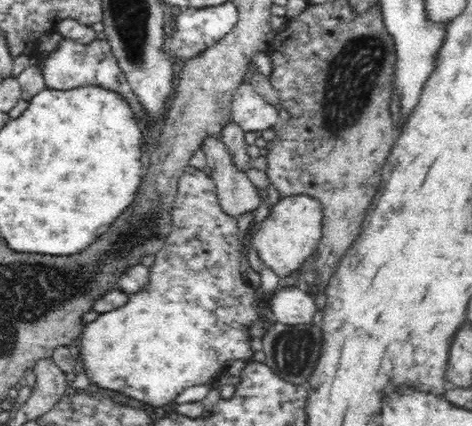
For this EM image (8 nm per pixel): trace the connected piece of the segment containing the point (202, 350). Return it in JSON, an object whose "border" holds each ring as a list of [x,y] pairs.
{"border":[[[189,164],[183,176],[178,180],[177,187],[177,196],[174,198],[170,210],[172,228],[164,240],[163,248],[160,248],[159,252],[154,254],[155,261],[149,267],[149,284],[143,290],[129,295],[129,300],[123,306],[111,309],[106,313],[100,313],[95,320],[85,324],[80,335],[78,347],[79,353],[81,353],[83,368],[92,384],[105,390],[124,394],[125,396],[129,396],[129,398],[133,398],[133,400],[150,404],[155,408],[171,402],[171,400],[177,398],[187,388],[217,382],[220,376],[224,374],[226,366],[231,360],[249,362],[254,356],[254,352],[251,350],[251,339],[249,339],[247,328],[257,320],[256,305],[258,301],[257,297],[255,298],[255,289],[241,275],[241,260],[239,259],[241,258],[241,252],[239,251],[239,226],[237,225],[237,219],[223,213],[223,209],[219,204],[215,181],[211,175],[209,176],[203,173],[202,170]]]}

